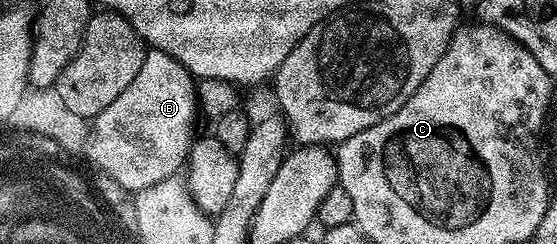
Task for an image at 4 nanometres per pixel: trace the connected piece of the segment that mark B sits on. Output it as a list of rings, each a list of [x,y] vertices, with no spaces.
[[[151,50],[132,84],[108,105],[108,109],[95,116],[92,123],[94,139],[88,147],[88,155],[97,170],[114,179],[127,192],[137,193],[175,178],[185,168],[196,142],[194,122],[197,119],[200,119],[200,108],[195,76],[162,51]]]

